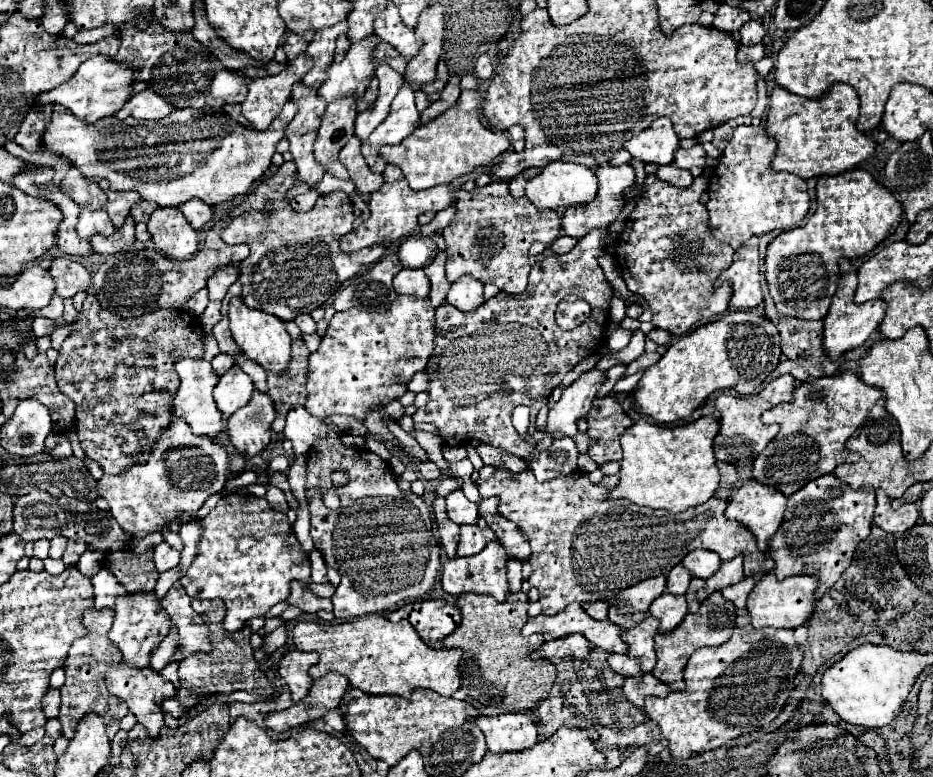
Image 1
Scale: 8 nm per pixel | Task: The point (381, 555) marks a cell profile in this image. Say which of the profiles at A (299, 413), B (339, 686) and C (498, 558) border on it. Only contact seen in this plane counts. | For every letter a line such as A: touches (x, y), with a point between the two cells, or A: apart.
A: touches (317, 440)
B: apart
C: touches (439, 571)

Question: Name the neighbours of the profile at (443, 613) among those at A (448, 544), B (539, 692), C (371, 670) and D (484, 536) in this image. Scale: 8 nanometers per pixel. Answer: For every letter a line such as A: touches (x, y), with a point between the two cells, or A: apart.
A: apart
B: touches (458, 623)
C: touches (418, 633)
D: apart

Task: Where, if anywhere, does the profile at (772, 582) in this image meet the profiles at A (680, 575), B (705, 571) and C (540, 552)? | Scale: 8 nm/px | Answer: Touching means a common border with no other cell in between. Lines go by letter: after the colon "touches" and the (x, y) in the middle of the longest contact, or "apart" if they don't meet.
A: apart
B: apart
C: touches (764, 573)

